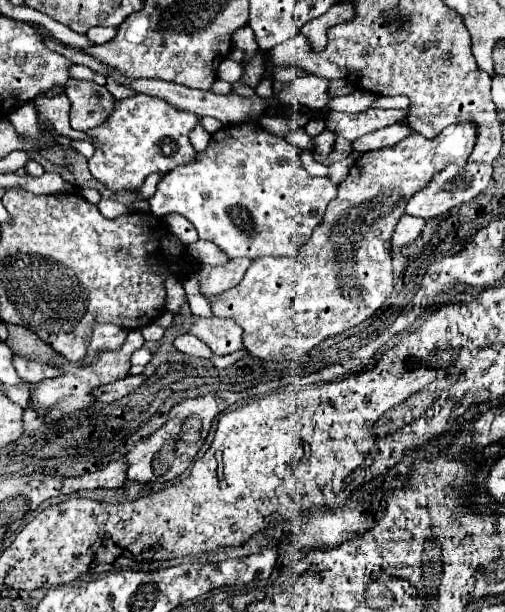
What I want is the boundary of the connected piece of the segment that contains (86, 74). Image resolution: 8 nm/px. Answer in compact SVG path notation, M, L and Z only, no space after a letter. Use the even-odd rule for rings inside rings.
M76 63L70 67L70 77L72 79L90 79L90 81L96 81L96 83L106 85L106 79L104 77L100 77L96 73L90 73L90 69L86 69L82 65L76 65Z

